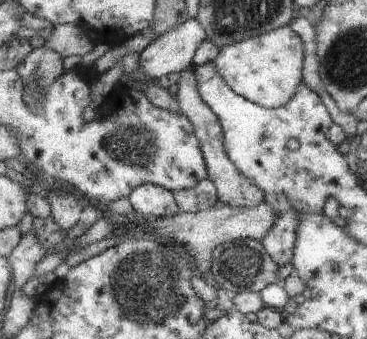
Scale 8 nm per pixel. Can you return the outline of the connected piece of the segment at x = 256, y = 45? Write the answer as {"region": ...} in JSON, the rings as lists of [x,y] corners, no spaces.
{"region":[[[285,26],[259,37],[251,37],[220,49],[213,61],[217,73],[241,97],[265,106],[267,109],[285,107],[297,95],[304,82],[305,43],[292,27]]]}

